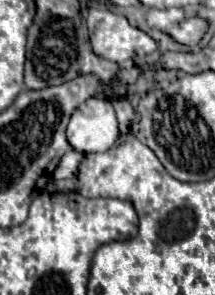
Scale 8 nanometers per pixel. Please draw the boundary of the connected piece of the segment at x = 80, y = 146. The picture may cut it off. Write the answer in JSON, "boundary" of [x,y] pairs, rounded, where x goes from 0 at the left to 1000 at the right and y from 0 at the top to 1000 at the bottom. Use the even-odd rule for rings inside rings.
{"boundary":[[[414,332],[367,353],[312,427],[321,488],[386,522],[507,508],[544,461],[544,400],[516,346],[488,332]]]}

